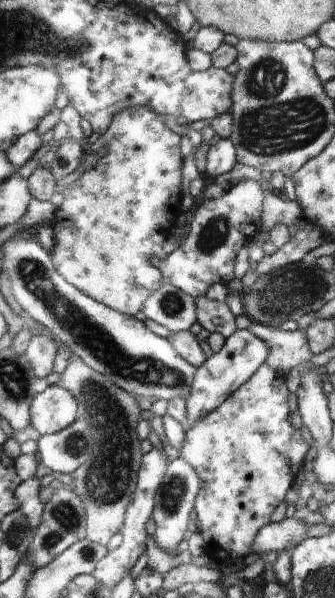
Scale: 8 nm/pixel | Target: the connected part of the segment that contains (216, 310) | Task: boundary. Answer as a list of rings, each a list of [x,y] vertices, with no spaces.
[[[206,295],[195,299],[197,322],[201,329],[208,333],[218,333],[228,339],[237,328],[234,322],[235,316],[226,305],[226,302],[212,300]]]

